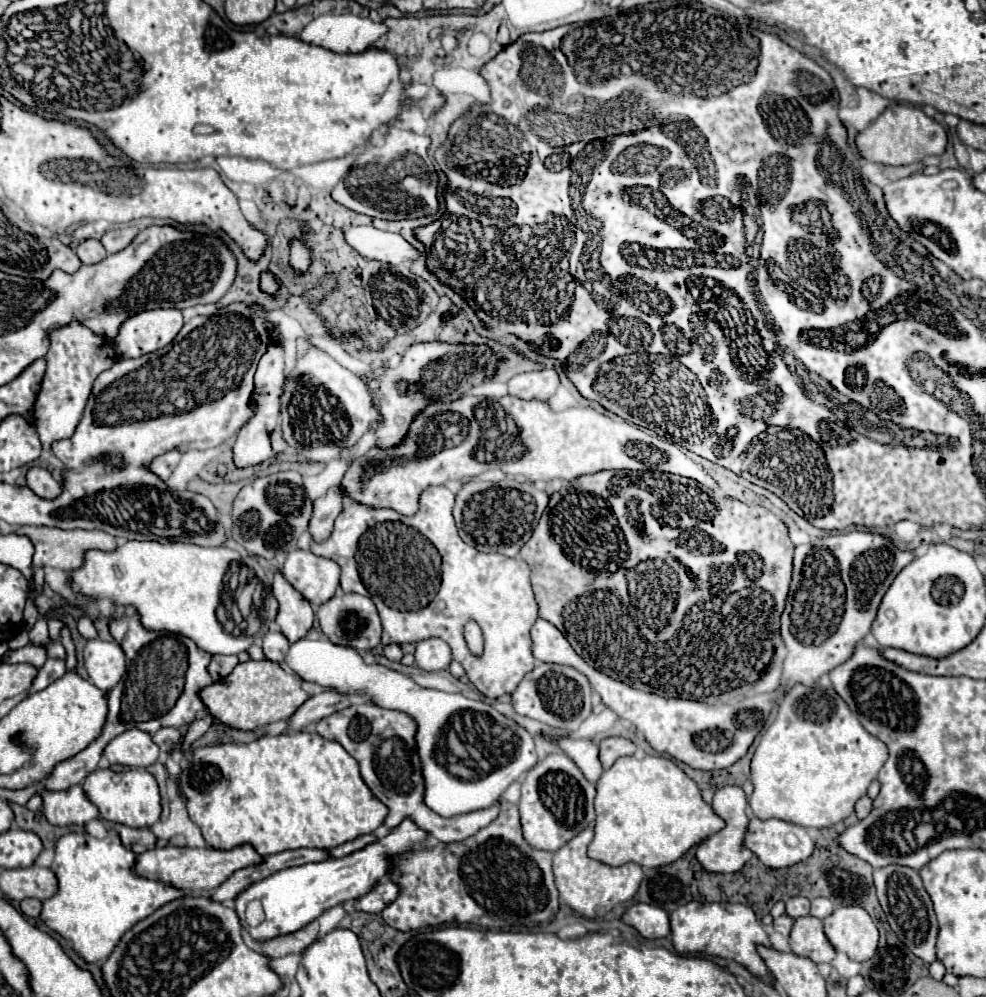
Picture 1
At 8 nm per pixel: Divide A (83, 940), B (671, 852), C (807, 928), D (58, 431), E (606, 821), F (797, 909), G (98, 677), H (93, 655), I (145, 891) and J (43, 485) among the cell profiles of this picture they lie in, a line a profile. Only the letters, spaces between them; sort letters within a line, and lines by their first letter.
A I
B E
C
D
F
G H
J

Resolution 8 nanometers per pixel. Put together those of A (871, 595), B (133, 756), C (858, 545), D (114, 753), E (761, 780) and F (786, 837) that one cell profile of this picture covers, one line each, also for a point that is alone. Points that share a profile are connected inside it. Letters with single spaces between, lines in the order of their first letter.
A C
B D
E
F

